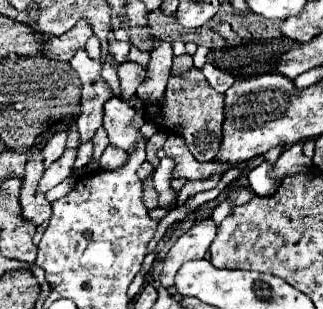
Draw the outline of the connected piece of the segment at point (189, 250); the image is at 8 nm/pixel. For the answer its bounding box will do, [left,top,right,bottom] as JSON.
[161,220,217,288]

